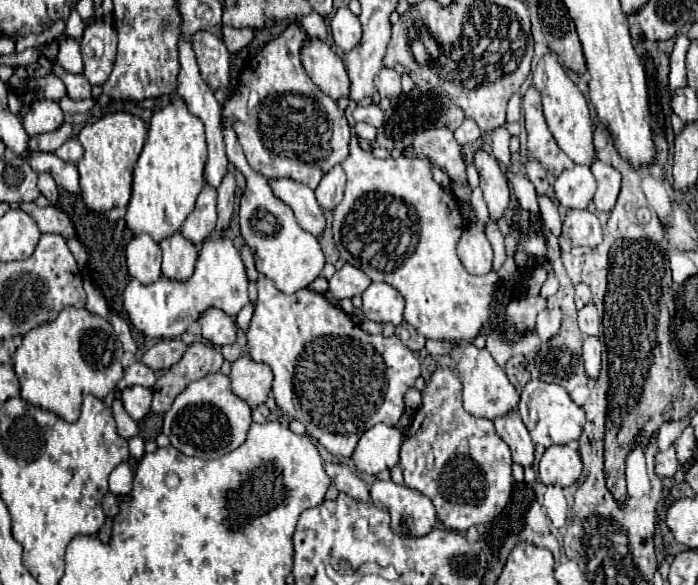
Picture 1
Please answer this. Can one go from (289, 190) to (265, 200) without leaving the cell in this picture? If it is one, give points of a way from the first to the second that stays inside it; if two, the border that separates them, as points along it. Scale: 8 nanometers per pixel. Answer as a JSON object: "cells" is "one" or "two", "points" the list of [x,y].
{"cells":"two","points":[[270,180],[275,195],[291,207],[299,225],[319,240]]}

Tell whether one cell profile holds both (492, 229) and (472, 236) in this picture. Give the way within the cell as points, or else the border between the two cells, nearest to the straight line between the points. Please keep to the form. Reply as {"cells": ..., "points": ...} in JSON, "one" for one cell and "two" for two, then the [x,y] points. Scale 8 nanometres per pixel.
{"cells":"two","points":[[484,228],[488,242],[491,244],[491,247],[494,251],[492,271]]}

